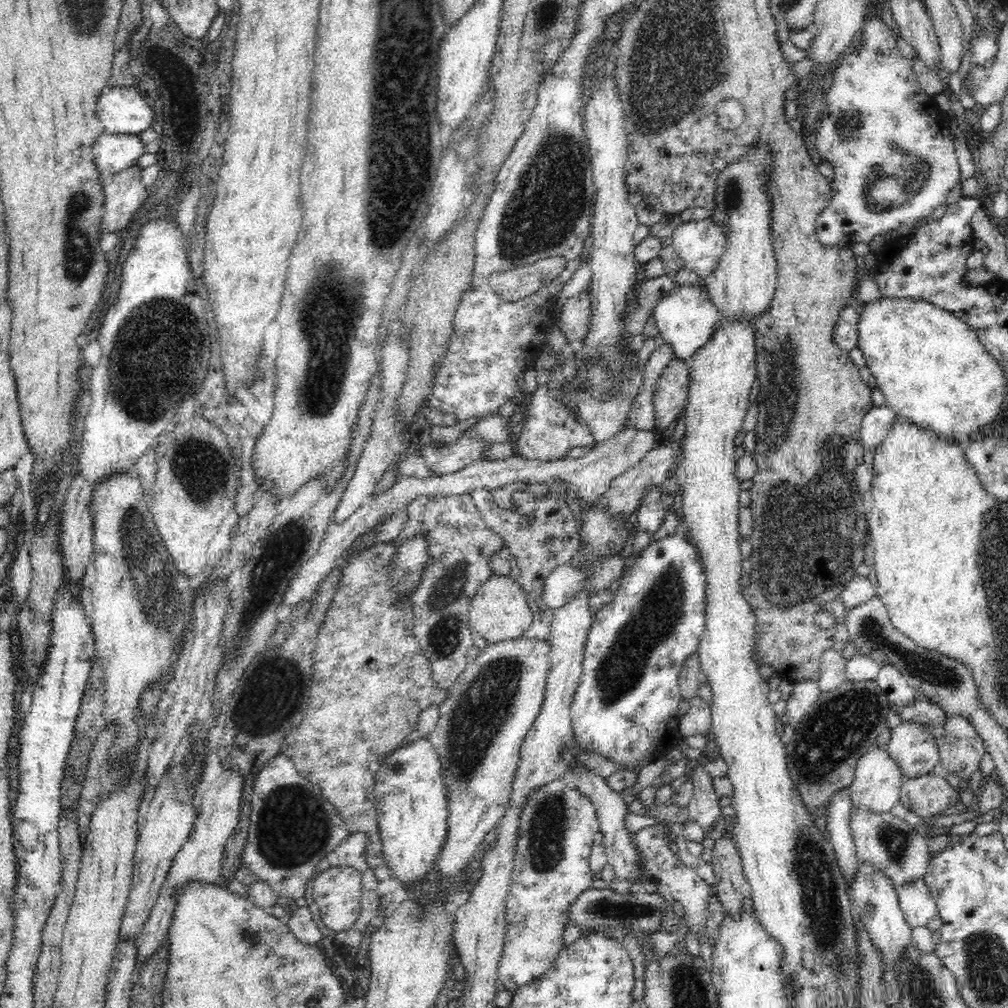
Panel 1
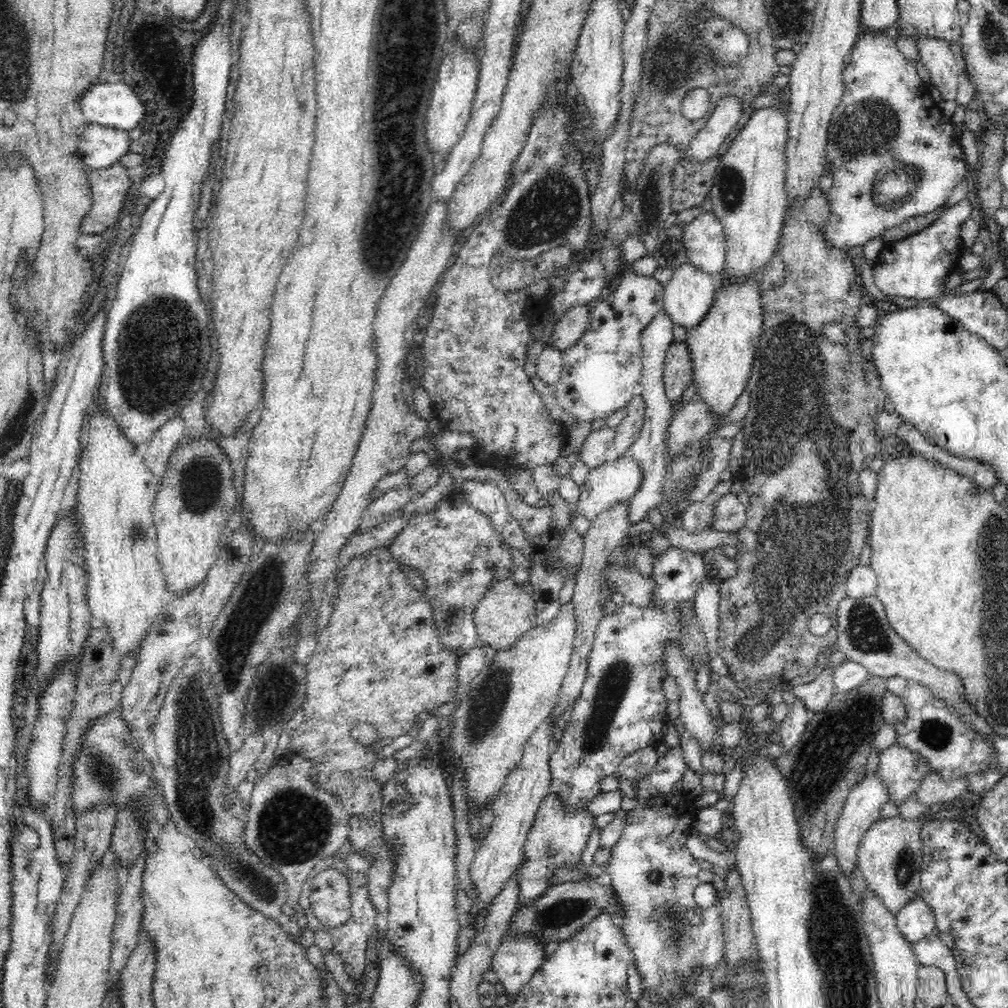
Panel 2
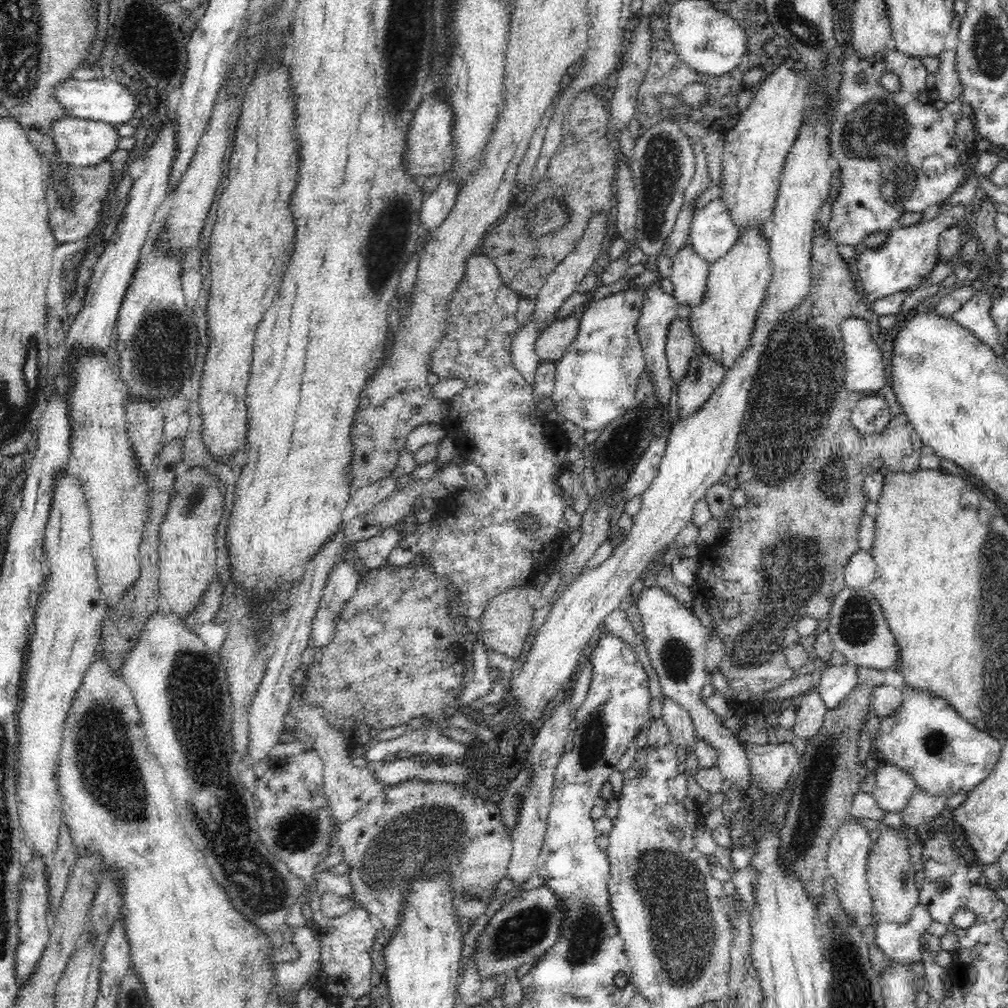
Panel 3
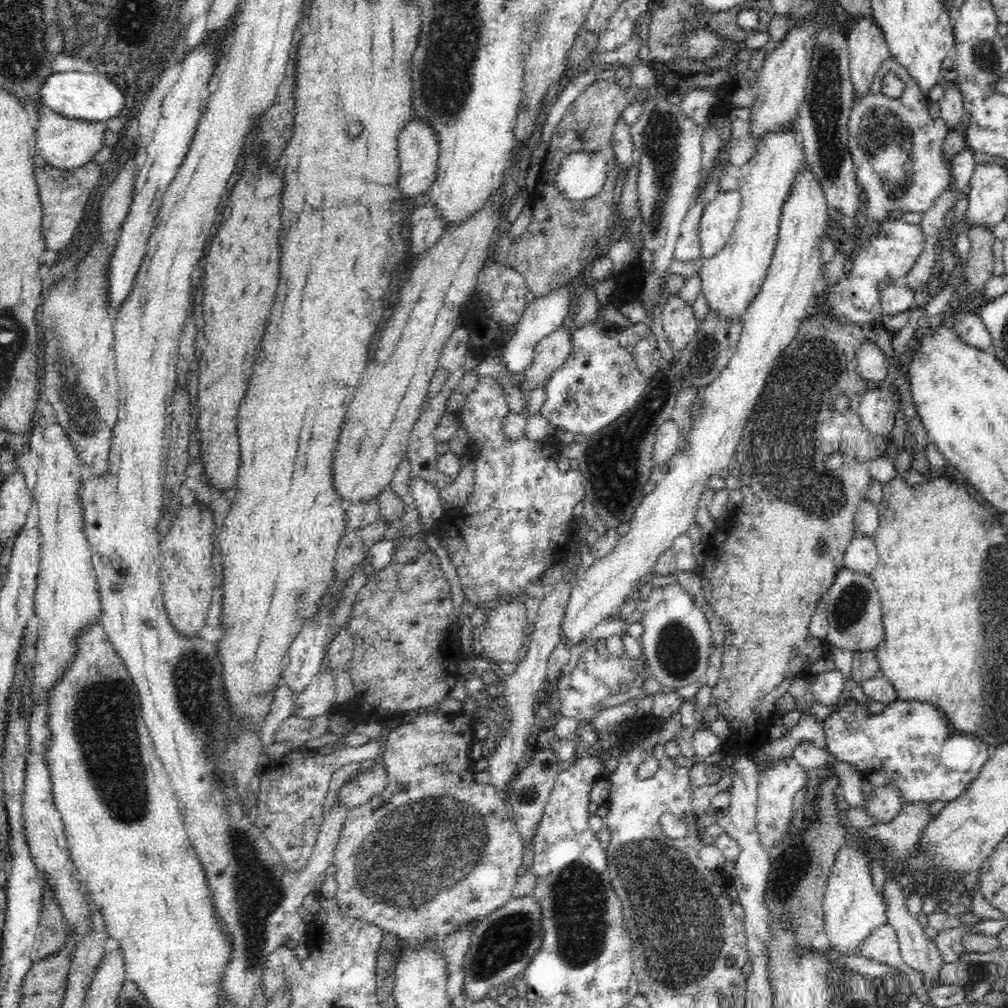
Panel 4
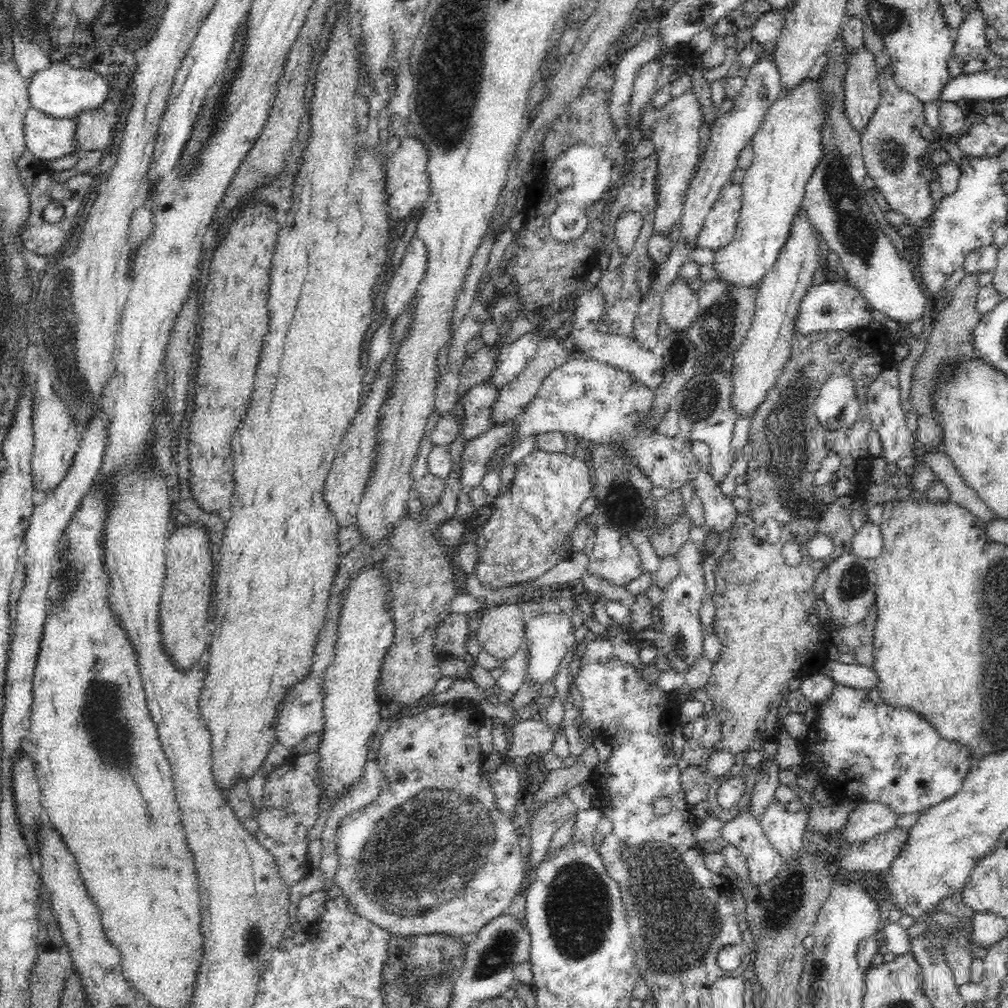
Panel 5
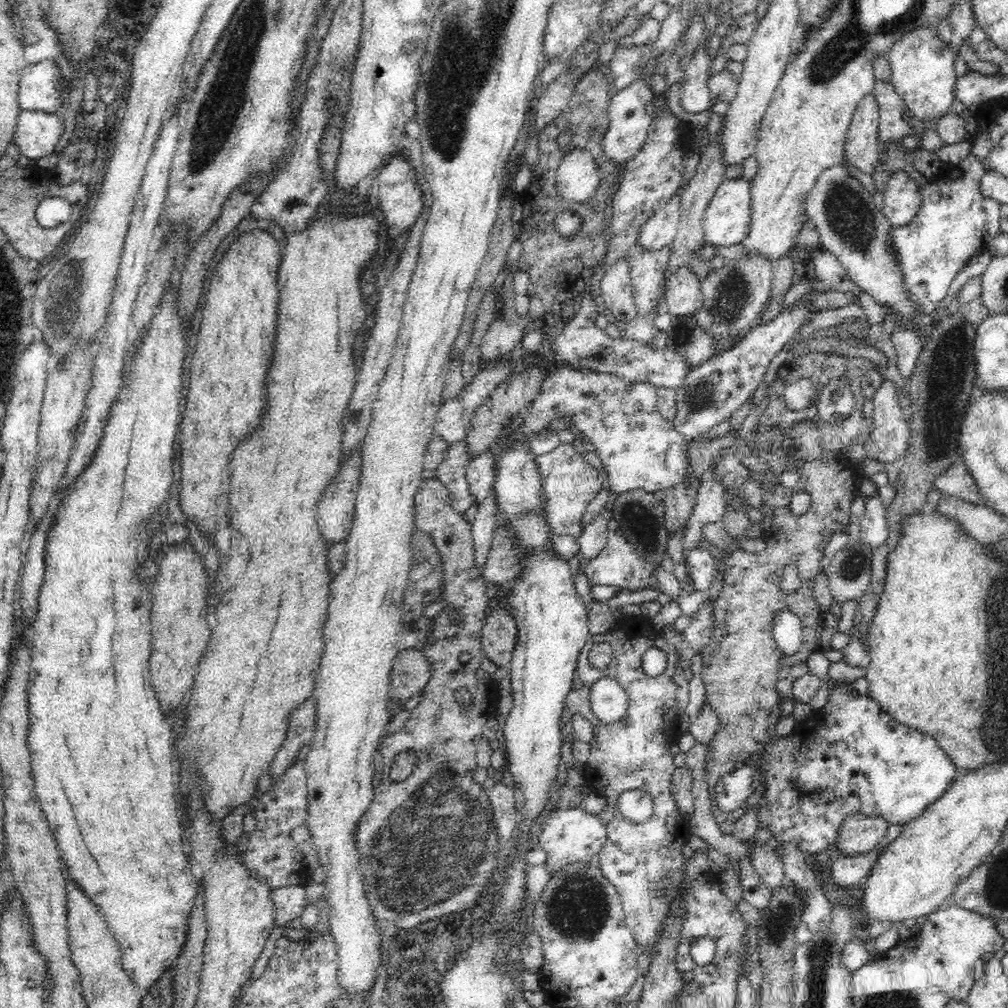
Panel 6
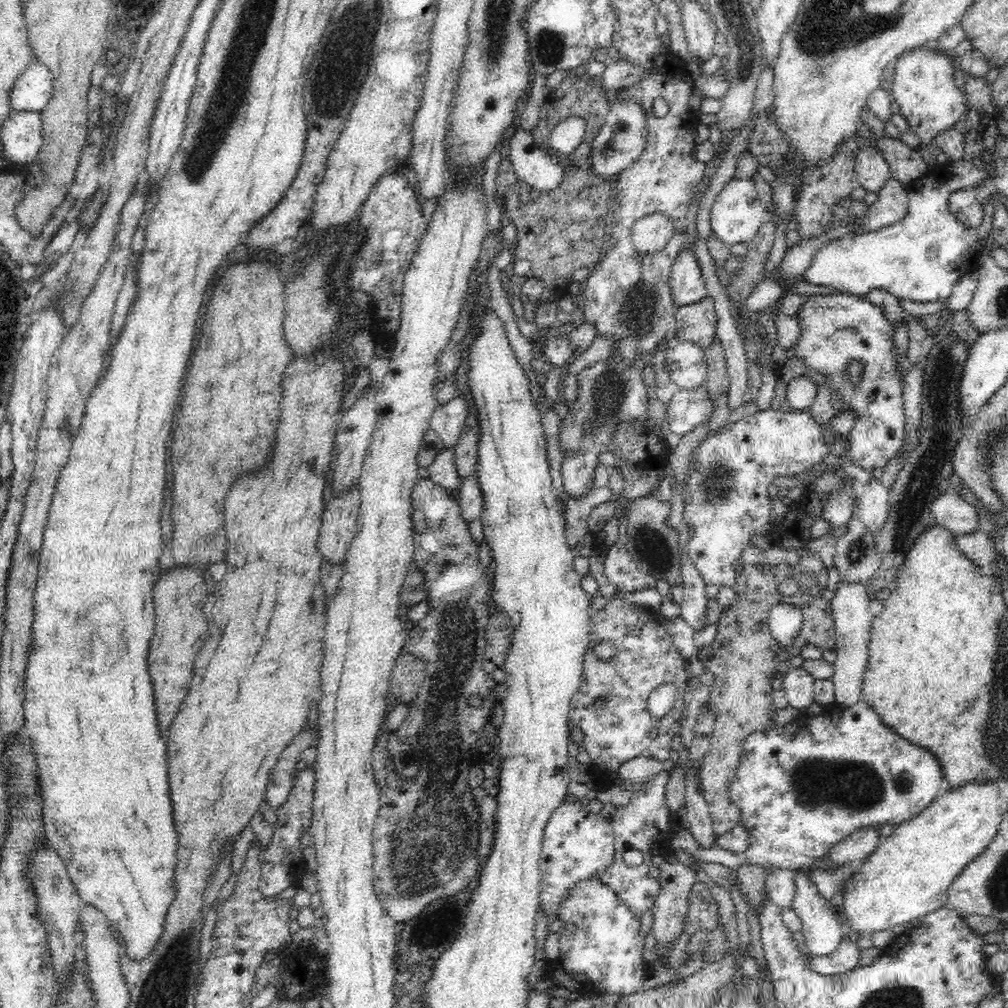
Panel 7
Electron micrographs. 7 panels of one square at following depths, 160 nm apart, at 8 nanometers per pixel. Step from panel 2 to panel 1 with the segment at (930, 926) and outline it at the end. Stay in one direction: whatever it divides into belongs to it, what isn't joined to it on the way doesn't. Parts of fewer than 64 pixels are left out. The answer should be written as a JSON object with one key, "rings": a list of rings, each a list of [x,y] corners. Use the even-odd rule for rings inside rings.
{"rings":[[[923,878],[897,888],[900,909],[911,928],[926,926],[937,914],[937,903]]]}

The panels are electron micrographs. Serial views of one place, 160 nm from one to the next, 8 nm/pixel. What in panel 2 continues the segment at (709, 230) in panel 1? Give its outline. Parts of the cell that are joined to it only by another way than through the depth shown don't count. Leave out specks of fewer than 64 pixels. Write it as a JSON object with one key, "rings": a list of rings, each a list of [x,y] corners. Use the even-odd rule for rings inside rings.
{"rings":[[[703,211],[683,227],[682,240],[688,261],[708,274],[720,272],[726,262],[726,233],[722,221]]]}

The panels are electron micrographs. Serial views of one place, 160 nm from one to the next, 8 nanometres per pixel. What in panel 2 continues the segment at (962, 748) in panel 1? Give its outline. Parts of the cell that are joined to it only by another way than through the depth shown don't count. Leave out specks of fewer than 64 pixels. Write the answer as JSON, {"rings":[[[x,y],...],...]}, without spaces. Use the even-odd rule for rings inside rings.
{"rings":[[[930,773],[915,791],[914,799],[929,809],[938,804],[945,807],[947,804],[958,803],[966,795],[967,786],[968,777],[944,781],[940,775]]]}

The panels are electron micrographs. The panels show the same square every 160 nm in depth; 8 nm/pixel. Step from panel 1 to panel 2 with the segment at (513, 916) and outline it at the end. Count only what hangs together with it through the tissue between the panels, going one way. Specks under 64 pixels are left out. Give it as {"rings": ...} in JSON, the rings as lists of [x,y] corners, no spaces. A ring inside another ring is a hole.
{"rings":[[[552,792],[542,800],[523,847],[524,864],[518,872],[519,908],[532,904],[533,900],[540,898],[552,886],[550,878],[556,867],[573,868],[581,860],[582,851],[586,848],[594,828],[593,822],[596,822],[596,819],[592,819],[588,809],[566,807]],[[529,934],[502,936],[500,946],[492,956],[492,970],[497,973],[508,998],[516,998],[532,975],[542,966],[546,960],[545,945]]]}

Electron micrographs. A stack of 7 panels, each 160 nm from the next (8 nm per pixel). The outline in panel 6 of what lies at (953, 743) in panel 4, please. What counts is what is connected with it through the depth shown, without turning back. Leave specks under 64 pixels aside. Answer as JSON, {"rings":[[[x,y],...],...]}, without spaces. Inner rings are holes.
{"rings":[[[813,652],[810,654],[809,658],[806,659],[805,663],[807,664],[810,673],[818,675],[824,684],[830,683],[830,685],[832,685],[832,692],[830,692],[828,702],[826,702],[822,708],[814,710],[810,718],[805,719],[803,722],[798,722],[796,724],[794,736],[776,736],[773,739],[770,739],[769,743],[762,751],[762,756],[758,758],[758,764],[756,764],[756,766],[740,766],[732,773],[722,776],[722,779],[714,788],[714,802],[721,811],[726,811],[730,814],[731,812],[740,809],[740,807],[747,802],[748,798],[750,798],[760,786],[764,786],[764,796],[762,796],[762,801],[758,804],[757,821],[758,826],[770,829],[775,837],[768,843],[769,846],[774,849],[774,853],[779,855],[785,843],[794,843],[794,845],[800,848],[800,851],[810,859],[810,856],[813,854],[824,853],[830,848],[835,847],[837,834],[841,828],[840,824],[842,824],[842,820],[846,819],[849,815],[862,814],[868,817],[882,817],[882,819],[887,820],[889,824],[901,825],[921,816],[922,812],[924,812],[928,806],[935,804],[936,800],[939,800],[944,794],[946,794],[946,792],[948,792],[948,788],[950,788],[959,777],[959,771],[956,771],[952,759],[949,756],[946,756],[946,753],[940,748],[940,745],[936,742],[936,739],[933,736],[914,730],[914,728],[910,728],[909,726],[898,722],[893,716],[890,716],[890,714],[884,711],[875,700],[872,700],[870,697],[861,696],[858,691],[852,689],[850,686],[845,686],[845,683],[838,683],[837,681],[832,680],[827,675],[830,662],[825,656],[823,656],[822,652]]]}

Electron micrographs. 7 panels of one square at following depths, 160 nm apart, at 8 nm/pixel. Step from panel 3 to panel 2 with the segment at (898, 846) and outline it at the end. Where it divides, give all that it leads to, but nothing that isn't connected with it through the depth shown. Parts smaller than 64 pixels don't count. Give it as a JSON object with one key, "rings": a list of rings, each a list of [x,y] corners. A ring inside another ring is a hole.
{"rings":[[[958,803],[954,808],[942,810],[930,817],[915,820],[904,820],[900,817],[878,819],[866,832],[858,848],[858,864],[862,876],[867,882],[867,890],[872,891],[882,901],[886,909],[894,914],[918,896],[921,886],[921,864],[923,855],[922,828],[929,820],[957,820],[963,819],[963,807]]]}

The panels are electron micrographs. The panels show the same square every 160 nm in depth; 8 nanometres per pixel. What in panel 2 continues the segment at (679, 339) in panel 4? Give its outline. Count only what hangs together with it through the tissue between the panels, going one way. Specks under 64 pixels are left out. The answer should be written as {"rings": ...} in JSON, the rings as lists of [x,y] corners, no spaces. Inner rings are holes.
{"rings":[[[673,341],[665,359],[664,387],[674,404],[693,380],[693,363],[686,341]]]}

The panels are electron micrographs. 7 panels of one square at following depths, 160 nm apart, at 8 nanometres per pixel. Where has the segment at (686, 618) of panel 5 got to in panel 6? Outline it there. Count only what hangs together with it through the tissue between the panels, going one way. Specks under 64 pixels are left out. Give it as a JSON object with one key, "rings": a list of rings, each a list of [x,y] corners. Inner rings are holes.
{"rings":[[[693,548],[686,556],[686,569],[688,569],[689,582],[694,591],[706,591],[717,576],[717,562],[706,548]]]}

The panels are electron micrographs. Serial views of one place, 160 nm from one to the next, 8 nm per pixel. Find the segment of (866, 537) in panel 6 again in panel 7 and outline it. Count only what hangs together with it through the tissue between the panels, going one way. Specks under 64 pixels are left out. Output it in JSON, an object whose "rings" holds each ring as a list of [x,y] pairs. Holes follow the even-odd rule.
{"rings":[[[872,478],[860,488],[855,514],[871,533],[876,534],[886,522],[890,488],[880,479]]]}

